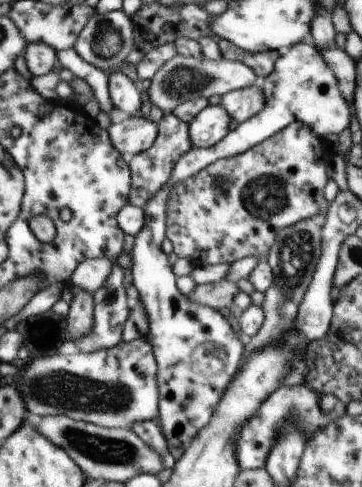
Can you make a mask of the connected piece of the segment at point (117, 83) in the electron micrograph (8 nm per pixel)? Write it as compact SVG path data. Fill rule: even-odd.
M122 71L112 72L108 76L109 94L114 107L128 115L134 115L142 103L140 89L137 89L132 79Z

